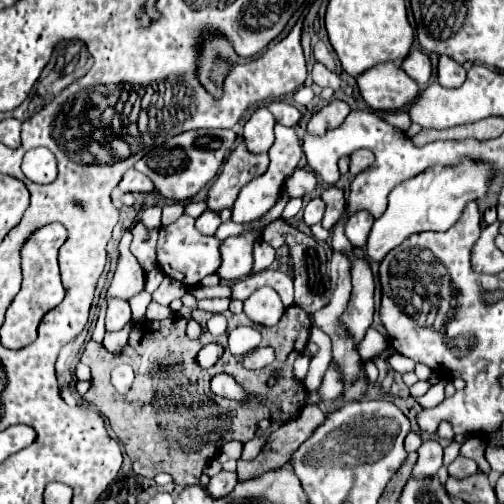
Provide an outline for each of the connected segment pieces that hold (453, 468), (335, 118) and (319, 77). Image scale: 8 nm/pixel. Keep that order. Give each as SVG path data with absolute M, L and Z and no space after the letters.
M456 457L456 461L448 467L448 473L452 477L466 477L470 473L476 473L478 471L478 465L472 461L472 459L466 459L466 457Z
M334 99L334 101L330 101L324 109L320 109L320 111L310 119L310 123L308 123L308 133L320 135L320 133L326 133L328 129L334 129L334 127L338 127L338 125L346 119L348 113L350 113L350 105L344 103L344 101Z
M318 63L312 69L312 79L314 79L316 85L330 87L334 93L338 93L340 91L340 85L342 85L342 81L340 81L340 77L336 73L328 71L324 65L318 65Z

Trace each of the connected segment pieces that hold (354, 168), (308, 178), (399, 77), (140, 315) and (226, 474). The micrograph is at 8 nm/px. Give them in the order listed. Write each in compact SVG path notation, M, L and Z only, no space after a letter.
M358 149L350 155L350 173L358 175L360 171L364 171L366 167L370 167L374 163L374 155L368 149Z
M296 169L286 181L286 193L290 197L304 197L316 189L316 175L310 169Z
M398 63L376 65L356 79L360 97L376 111L398 111L412 103L420 91Z
M142 291L140 295L136 295L136 297L130 299L132 321L140 321L140 319L144 319L144 315L146 315L146 307L148 307L150 301L152 301L152 297L150 297L150 293L146 293L146 291Z
M222 469L218 475L214 475L210 479L206 491L208 491L210 497L224 497L224 495L228 495L234 489L236 483L238 483L238 475L232 473L232 471L224 471Z

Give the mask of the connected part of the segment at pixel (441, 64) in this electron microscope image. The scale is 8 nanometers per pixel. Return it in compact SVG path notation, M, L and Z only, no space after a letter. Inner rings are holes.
M440 55L440 59L438 59L438 83L442 87L454 89L454 87L460 87L464 83L464 79L466 79L466 69L460 63L452 61L450 57Z

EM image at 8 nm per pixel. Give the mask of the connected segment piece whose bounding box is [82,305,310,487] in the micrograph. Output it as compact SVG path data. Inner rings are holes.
M290 307L274 327L262 327L261 346L272 347L276 351L276 361L270 369L248 371L242 367L242 357L228 351L228 335L212 335L204 329L198 341L186 337L186 319L168 317L164 321L140 321L132 325L128 345L122 355L108 353L102 343L88 341L82 363L92 371L90 391L84 399L98 409L100 415L108 417L114 435L124 445L126 455L132 461L134 473L152 479L156 473L164 471L174 477L176 485L196 485L200 481L202 467L212 461L226 441L250 441L260 419L288 419L290 413L298 411L306 401L306 391L294 381L292 363L306 349L310 333L310 315L300 307ZM218 343L224 347L222 357L212 369L202 369L196 361L198 351L208 345ZM118 363L132 365L136 377L132 389L126 395L114 391L110 383L110 371ZM216 373L232 375L254 375L254 407L246 401L232 401L216 397L210 389L210 379ZM272 373L278 373L276 385L266 387Z

